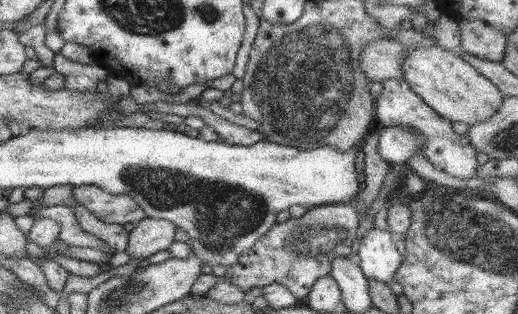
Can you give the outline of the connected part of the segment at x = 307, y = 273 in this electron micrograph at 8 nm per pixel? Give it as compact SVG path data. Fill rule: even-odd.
M325 204L310 207L299 218L289 218L283 223L275 221L255 246L239 257L237 264L229 266L227 273L221 278L222 282L229 282L245 293L254 287L265 288L280 284L295 298L305 298L320 278L330 276L330 264L334 258L351 259L354 255L352 245L357 239L360 219L359 211L351 205ZM339 213L345 213L347 217L339 221Z

